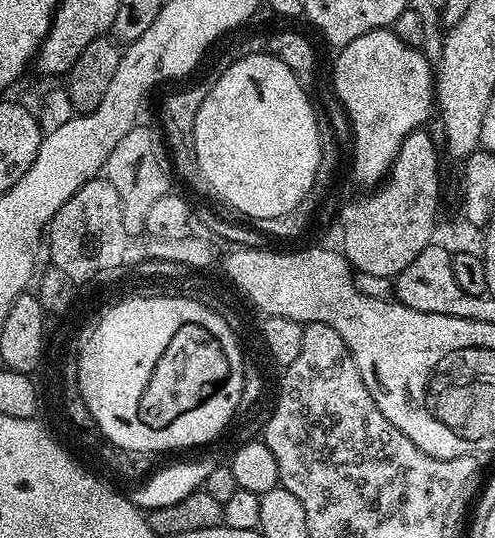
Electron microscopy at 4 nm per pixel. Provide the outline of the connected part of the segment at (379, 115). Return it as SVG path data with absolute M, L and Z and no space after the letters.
M382 29L363 33L363 37L355 37L347 46L336 52L337 60L333 63L331 82L333 91L349 116L353 129L353 171L361 179L384 180L393 166L395 157L403 145L403 141L411 132L426 126L429 114L435 111L435 67L425 52L403 45L399 37L395 37L392 29Z

